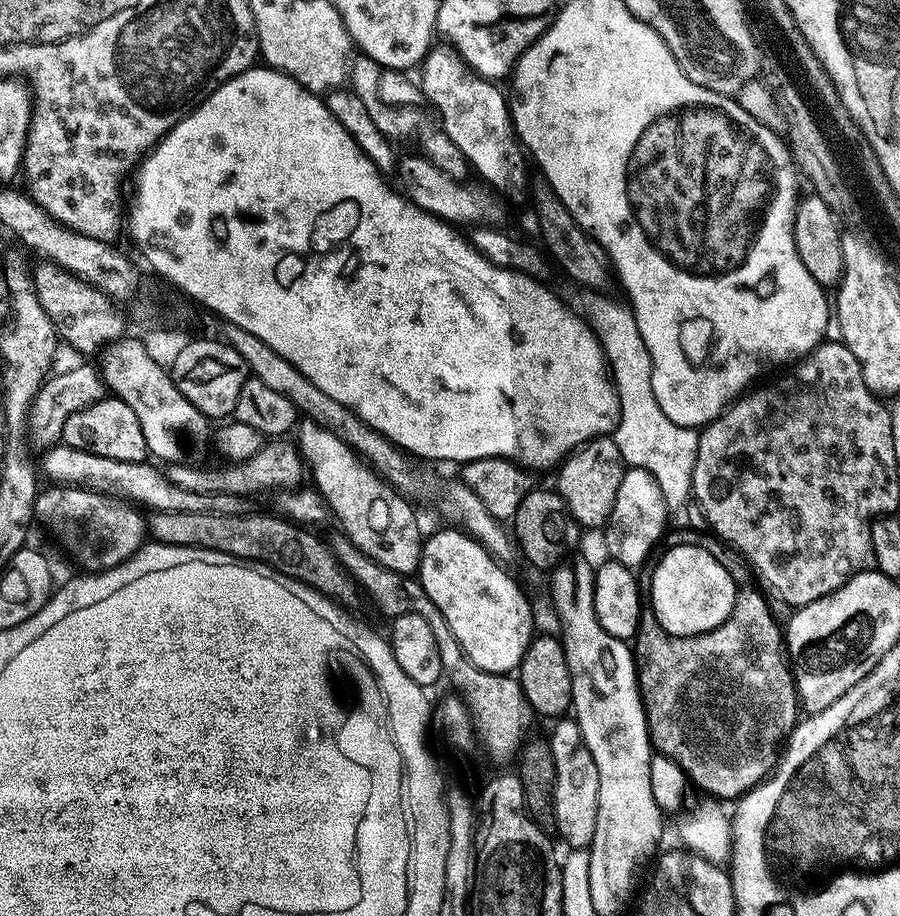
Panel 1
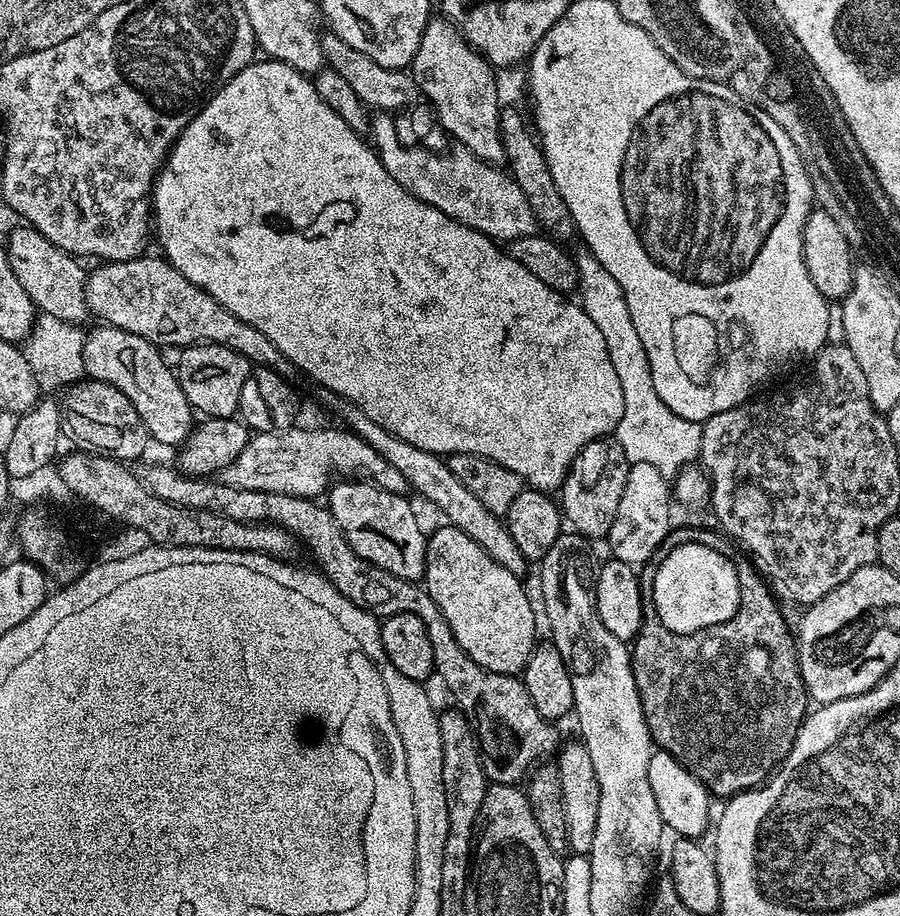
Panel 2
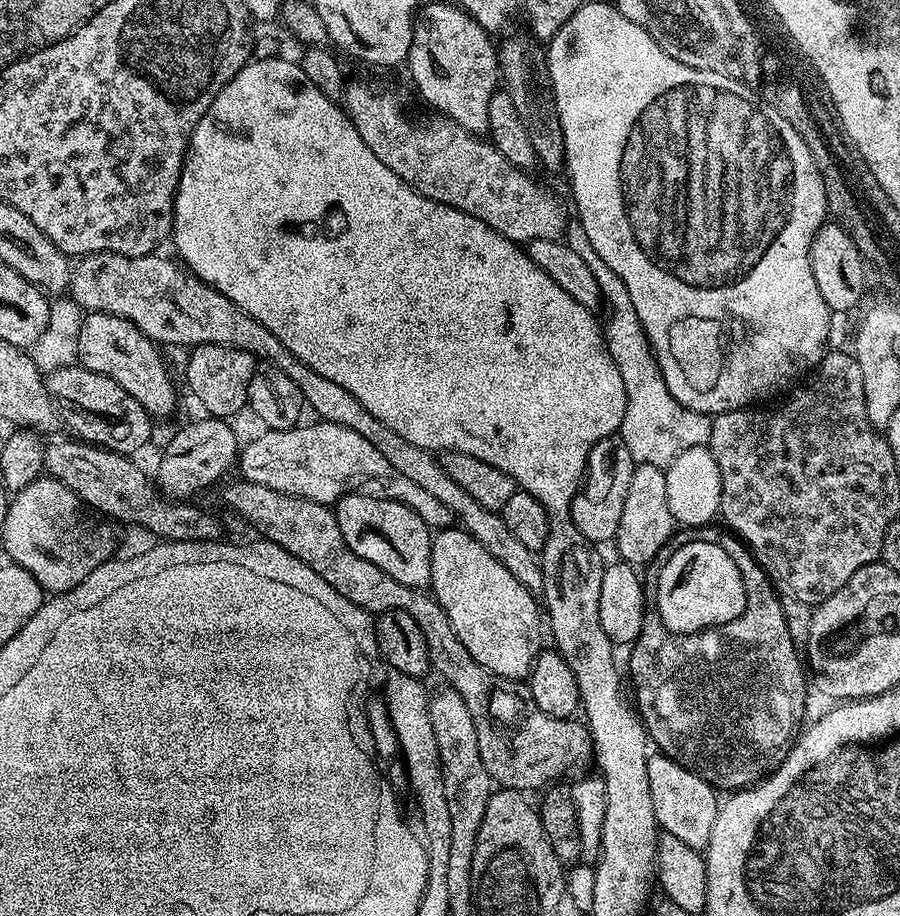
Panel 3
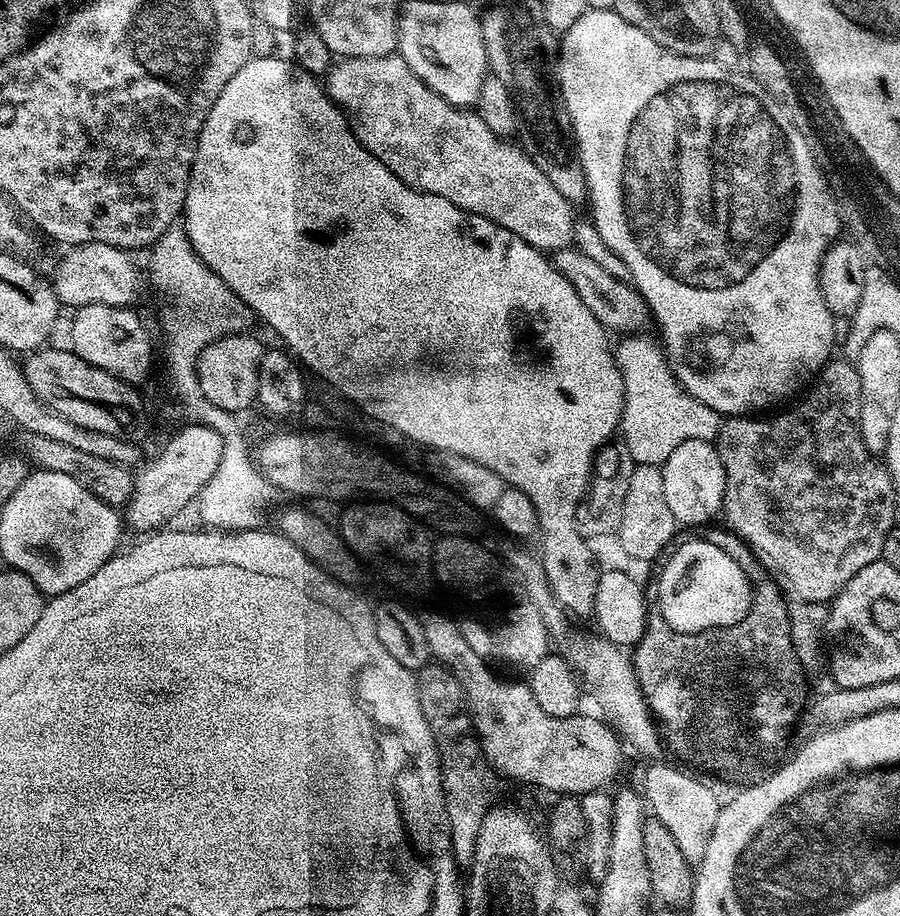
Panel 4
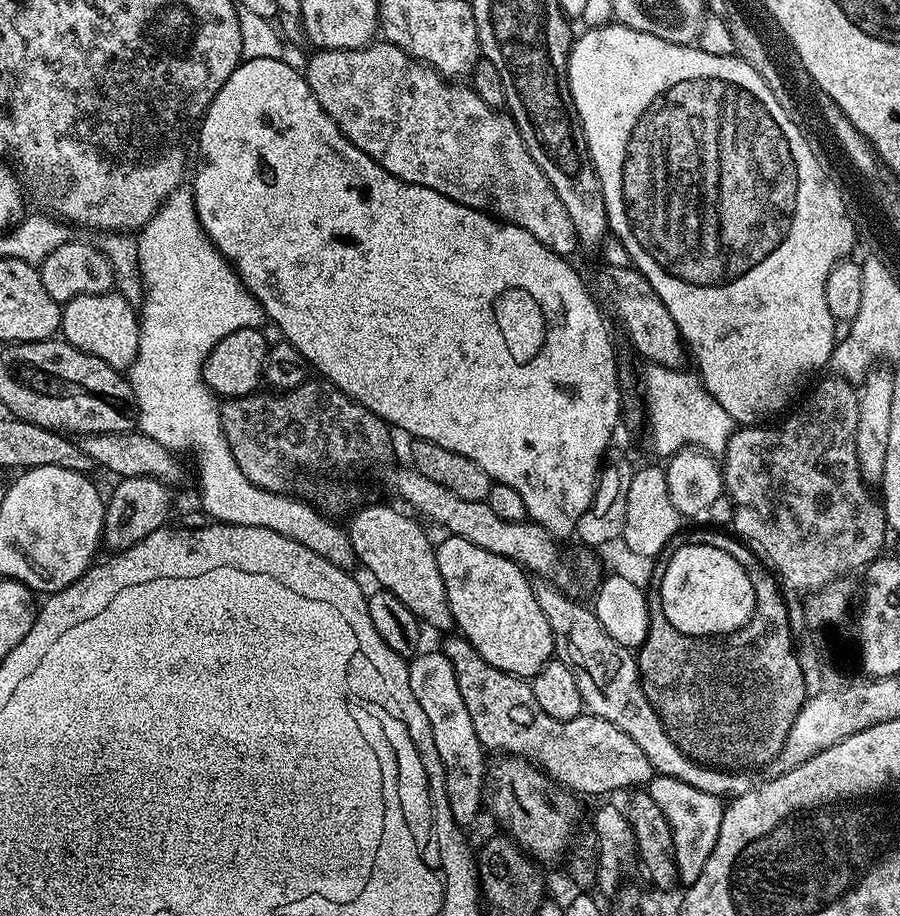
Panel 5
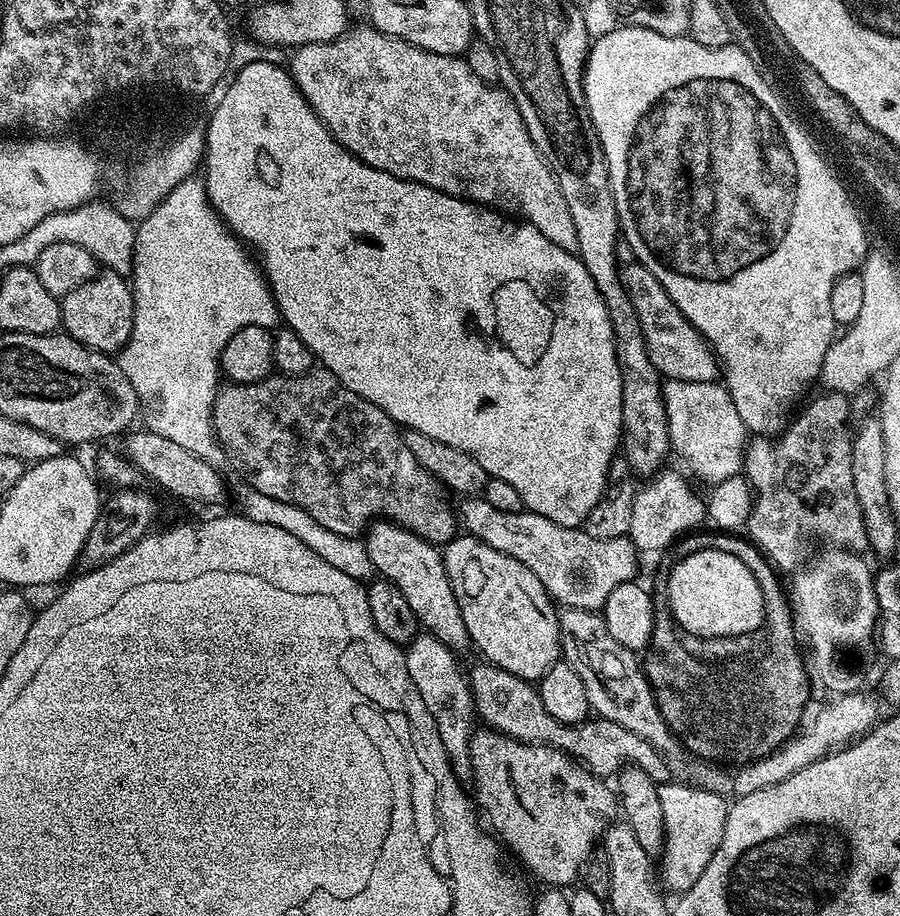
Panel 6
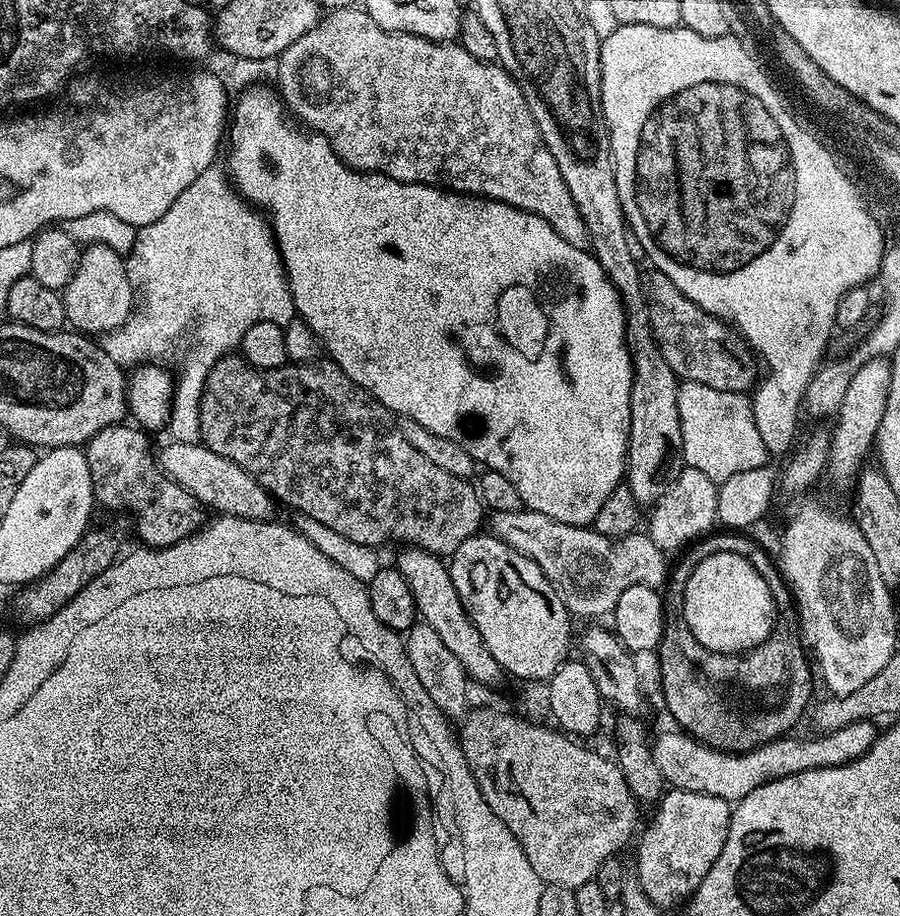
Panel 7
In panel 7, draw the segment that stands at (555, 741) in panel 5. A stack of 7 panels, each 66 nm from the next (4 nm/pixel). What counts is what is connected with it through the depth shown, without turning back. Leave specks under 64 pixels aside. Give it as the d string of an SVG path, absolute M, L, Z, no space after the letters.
M856 720L850 726L817 735L812 740L794 738L789 734L752 751L731 753L716 751L700 744L688 733L679 730L664 732L651 743L652 758L665 783L675 790L703 793L736 804L744 800L758 786L808 769L848 764L868 752L878 735L878 728L869 720Z

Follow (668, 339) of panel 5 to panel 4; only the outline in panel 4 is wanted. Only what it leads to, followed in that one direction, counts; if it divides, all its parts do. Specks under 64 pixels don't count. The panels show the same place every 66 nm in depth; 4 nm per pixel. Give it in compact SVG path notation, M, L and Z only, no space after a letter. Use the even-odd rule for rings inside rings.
M563 248L557 252L551 253L552 264L574 286L578 298L586 302L586 310L598 318L598 322L603 324L605 329L619 334L636 334L650 324L650 313L648 304L641 298L639 292L631 283L619 280L612 272L607 272L605 265L599 259L590 254L582 254L579 248ZM604 267L604 268L603 268ZM613 328L613 329L612 329Z

